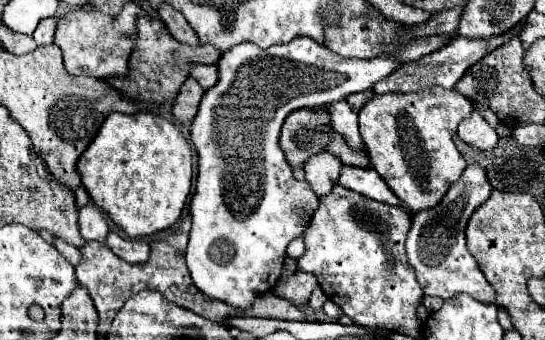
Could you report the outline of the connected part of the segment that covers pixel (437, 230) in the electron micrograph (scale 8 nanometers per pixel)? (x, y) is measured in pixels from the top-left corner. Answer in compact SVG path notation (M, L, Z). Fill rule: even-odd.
M470 164L462 172L460 180L450 186L438 206L412 214L412 228L408 232L406 252L408 262L416 270L418 284L426 296L452 298L460 292L466 292L480 302L494 302L496 292L480 272L474 256L468 252L464 238L464 230L470 216L484 200L490 198L490 192L492 186L486 178L486 172L478 164Z

